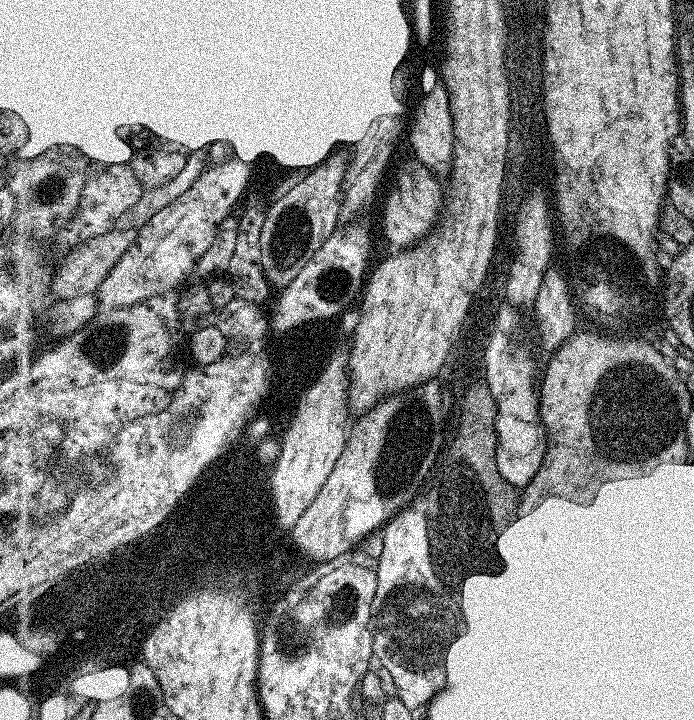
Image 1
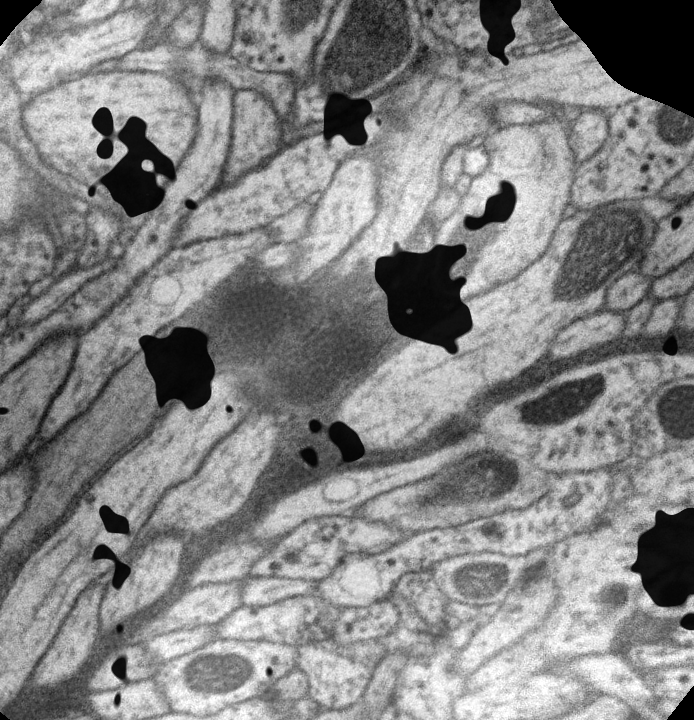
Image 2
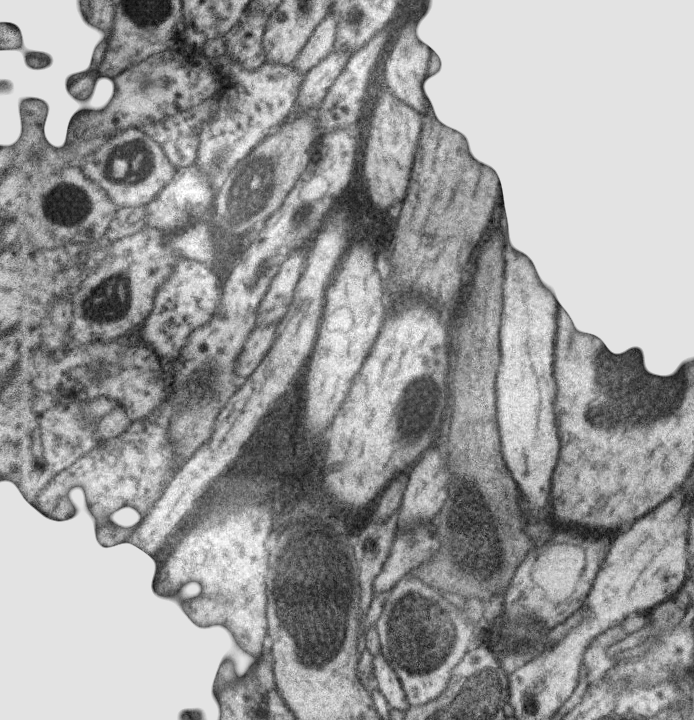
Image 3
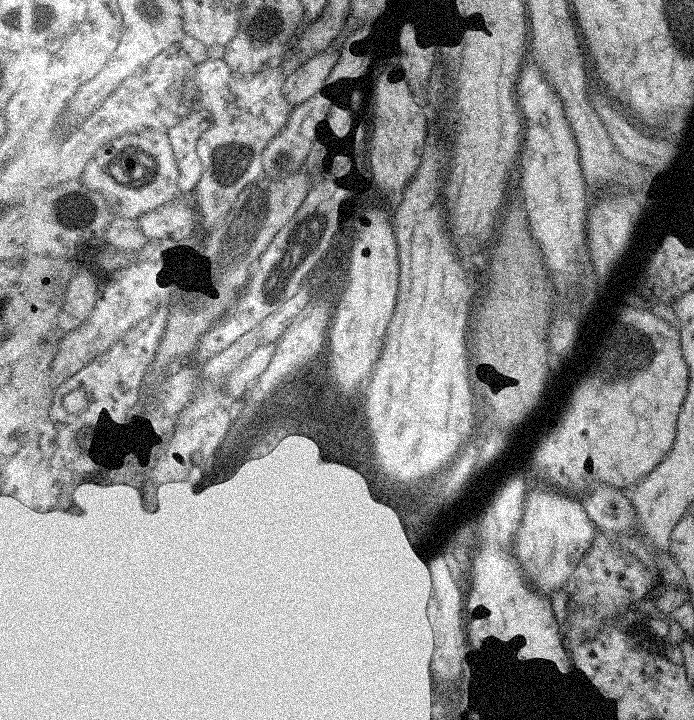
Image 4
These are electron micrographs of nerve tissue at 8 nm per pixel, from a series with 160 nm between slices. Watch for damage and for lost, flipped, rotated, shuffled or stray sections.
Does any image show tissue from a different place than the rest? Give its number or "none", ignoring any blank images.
none

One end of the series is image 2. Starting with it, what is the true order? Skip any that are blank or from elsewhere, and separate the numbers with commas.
2, 4, 3, 1

